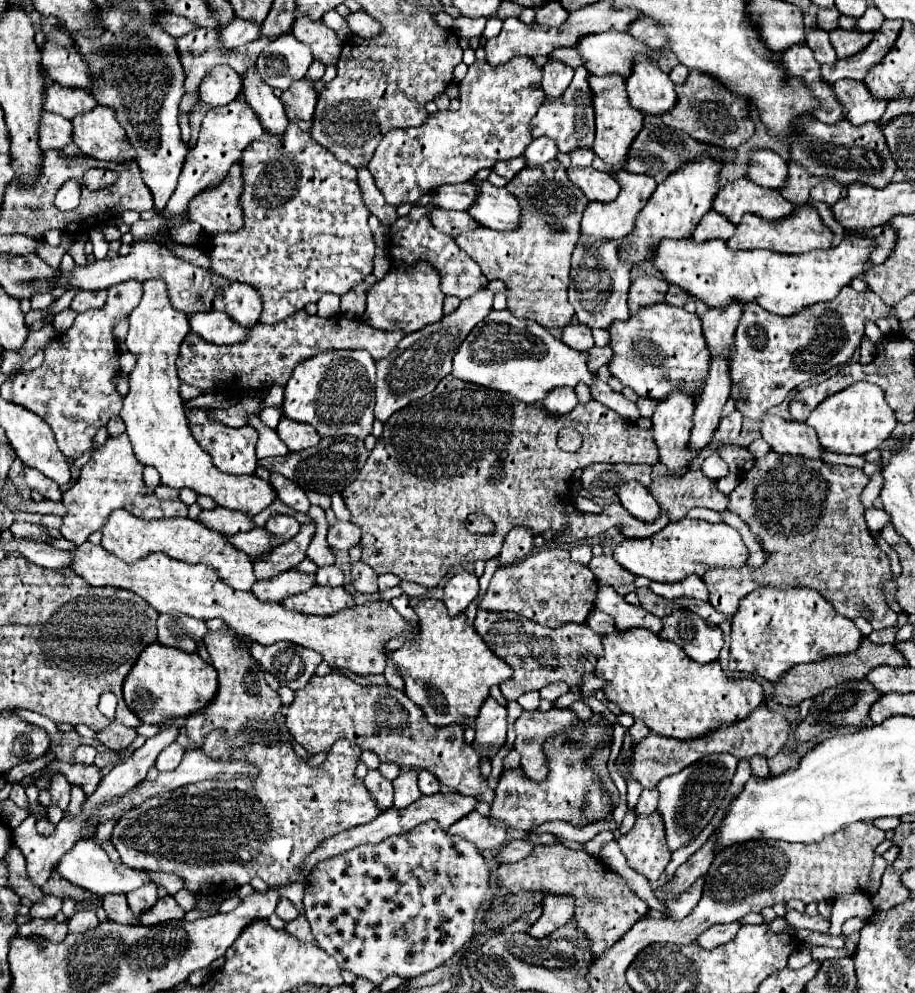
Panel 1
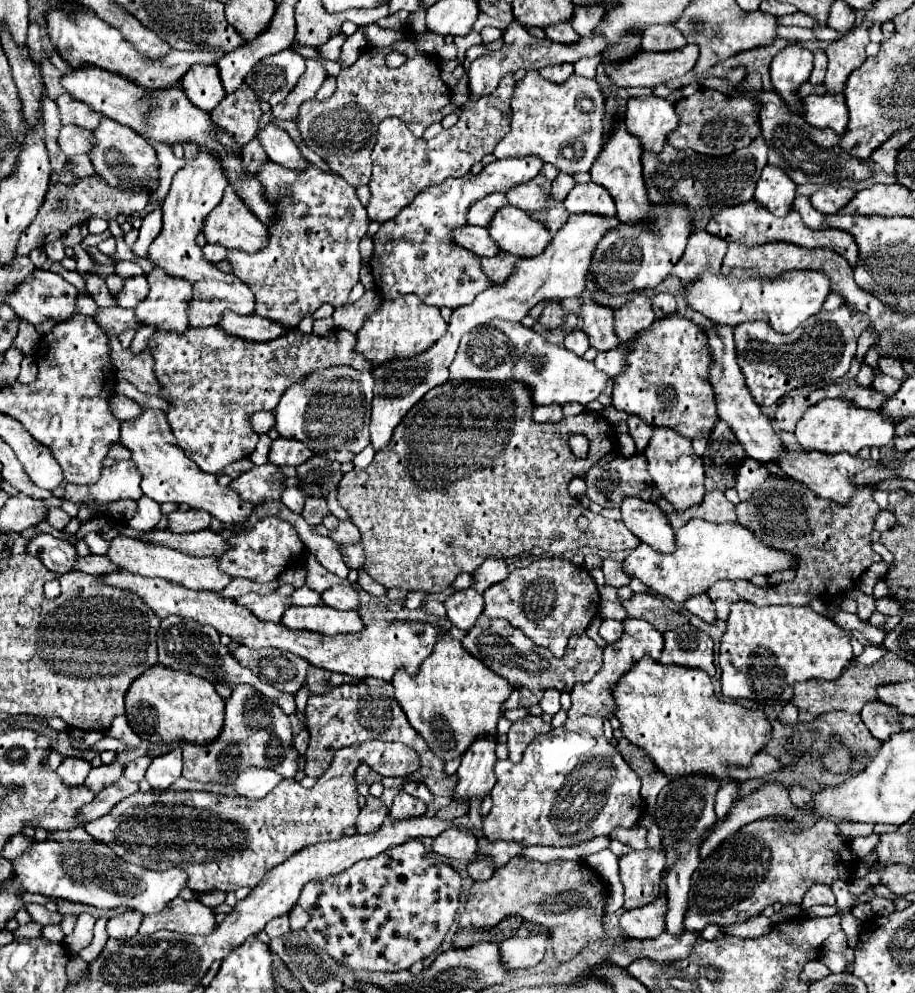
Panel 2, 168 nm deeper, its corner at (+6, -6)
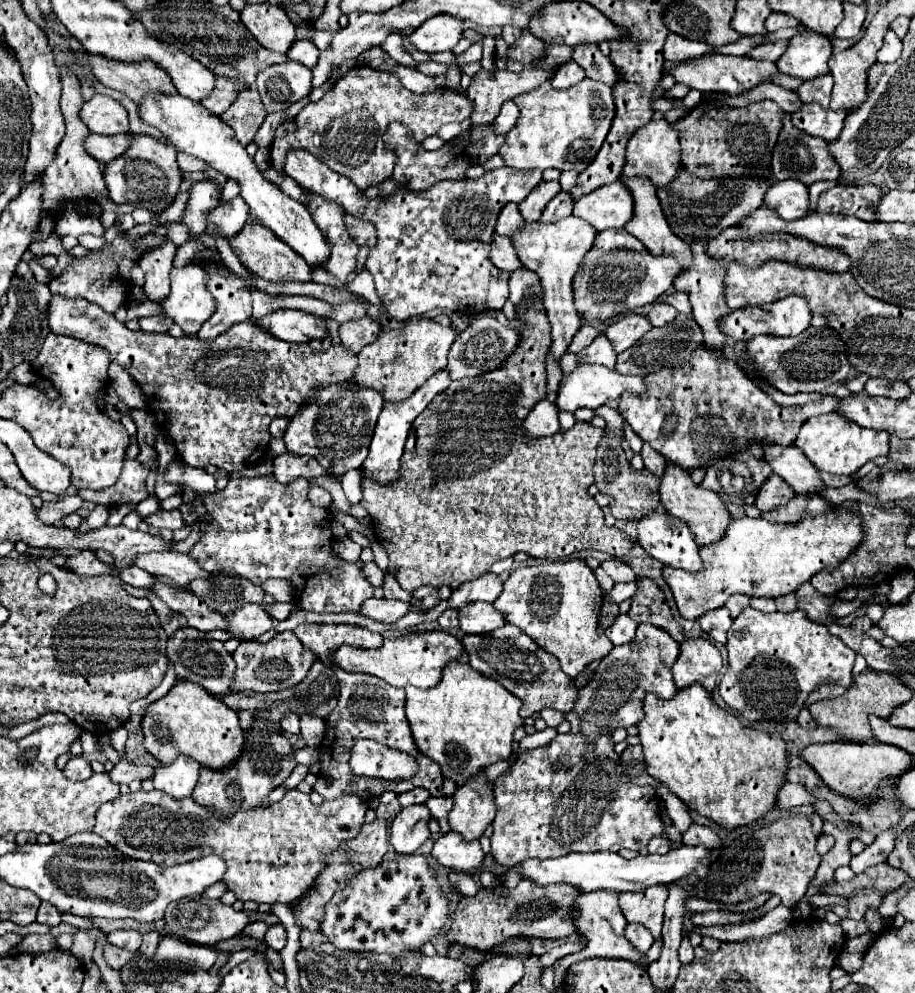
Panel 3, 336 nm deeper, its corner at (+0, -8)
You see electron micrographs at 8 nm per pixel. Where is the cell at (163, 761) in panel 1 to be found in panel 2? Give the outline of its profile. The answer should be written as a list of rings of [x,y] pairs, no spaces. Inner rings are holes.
[[[173,749],[165,755],[153,757],[151,765],[145,771],[145,779],[153,789],[165,791],[181,777],[181,749]]]

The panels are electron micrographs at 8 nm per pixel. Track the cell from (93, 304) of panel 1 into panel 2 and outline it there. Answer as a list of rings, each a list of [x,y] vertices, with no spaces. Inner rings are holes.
[[[99,307],[93,319],[107,335],[117,335],[117,337],[127,329],[141,327],[141,325],[135,325],[133,309],[123,309],[123,307]]]

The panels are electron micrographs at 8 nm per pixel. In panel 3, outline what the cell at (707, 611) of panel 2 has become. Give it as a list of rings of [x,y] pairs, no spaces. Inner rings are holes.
[[[725,607],[717,609],[717,611],[709,611],[699,619],[701,629],[711,637],[711,641],[725,645],[727,643],[727,631],[731,627],[731,617],[729,611]]]

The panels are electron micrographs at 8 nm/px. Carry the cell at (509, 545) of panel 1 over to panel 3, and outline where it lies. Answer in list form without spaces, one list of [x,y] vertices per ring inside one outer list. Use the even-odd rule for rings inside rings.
[[[485,573],[479,579],[457,587],[457,591],[453,591],[449,597],[449,607],[461,609],[465,603],[475,603],[475,601],[493,603],[499,597],[501,589],[503,589],[501,579],[493,573]]]

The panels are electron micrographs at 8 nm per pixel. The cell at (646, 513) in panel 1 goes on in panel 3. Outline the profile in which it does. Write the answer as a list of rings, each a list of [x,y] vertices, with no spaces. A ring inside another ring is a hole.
[[[653,513],[653,515],[647,515],[645,519],[641,519],[641,523],[637,525],[637,531],[639,531],[637,541],[653,559],[661,561],[663,565],[693,571],[693,573],[703,571],[703,561],[699,557],[699,545],[695,543],[695,535],[687,527],[687,523],[683,523],[681,519],[677,519],[669,513]]]

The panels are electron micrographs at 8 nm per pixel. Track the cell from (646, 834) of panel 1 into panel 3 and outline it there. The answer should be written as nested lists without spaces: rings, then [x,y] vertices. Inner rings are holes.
[[[663,885],[647,887],[639,893],[623,893],[619,895],[619,905],[629,923],[639,923],[651,931],[655,939],[661,939],[663,913],[665,913],[667,889]]]

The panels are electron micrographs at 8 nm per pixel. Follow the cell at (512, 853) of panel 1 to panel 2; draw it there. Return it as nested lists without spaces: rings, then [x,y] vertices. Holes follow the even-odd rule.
[[[477,859],[477,861],[473,861],[467,867],[467,871],[469,871],[471,879],[475,879],[475,881],[487,881],[495,873],[495,865],[489,859]]]

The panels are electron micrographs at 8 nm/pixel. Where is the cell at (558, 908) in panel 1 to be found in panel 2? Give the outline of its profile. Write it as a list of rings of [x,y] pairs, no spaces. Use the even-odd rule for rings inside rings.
[[[531,933],[527,937],[509,937],[501,941],[503,963],[509,965],[509,971],[533,967],[543,959],[547,941],[549,939],[545,933]]]

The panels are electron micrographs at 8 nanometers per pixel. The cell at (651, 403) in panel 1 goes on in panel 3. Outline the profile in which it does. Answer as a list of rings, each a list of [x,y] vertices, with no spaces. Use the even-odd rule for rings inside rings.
[[[645,443],[643,449],[641,449],[641,457],[643,457],[643,461],[645,461],[645,469],[647,469],[651,475],[655,475],[657,479],[661,479],[665,467],[667,467],[667,461],[665,461],[657,451],[653,451],[647,443]]]

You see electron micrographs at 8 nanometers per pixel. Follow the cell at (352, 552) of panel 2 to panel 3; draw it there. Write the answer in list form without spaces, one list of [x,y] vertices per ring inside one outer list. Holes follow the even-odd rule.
[[[375,561],[365,563],[365,565],[363,565],[363,571],[365,571],[365,577],[369,579],[369,583],[371,583],[373,587],[383,587],[383,577],[385,577],[385,573],[375,565]]]

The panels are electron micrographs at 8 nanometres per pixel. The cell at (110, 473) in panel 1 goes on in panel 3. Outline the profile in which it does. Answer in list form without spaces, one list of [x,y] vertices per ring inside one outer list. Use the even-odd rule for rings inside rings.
[[[127,459],[123,473],[119,481],[103,491],[93,491],[93,489],[81,489],[79,495],[85,501],[93,501],[99,505],[111,505],[111,503],[139,503],[149,497],[145,479],[149,471],[137,461],[137,459]]]

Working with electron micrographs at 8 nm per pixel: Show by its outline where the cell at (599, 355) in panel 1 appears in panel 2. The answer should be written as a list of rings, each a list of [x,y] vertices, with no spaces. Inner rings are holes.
[[[615,347],[611,351],[603,351],[603,353],[597,353],[595,357],[595,367],[599,371],[603,371],[607,377],[615,377],[617,373],[623,371],[625,367],[625,349],[623,347]]]

